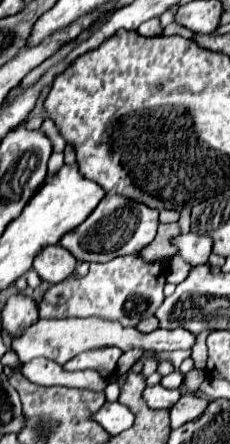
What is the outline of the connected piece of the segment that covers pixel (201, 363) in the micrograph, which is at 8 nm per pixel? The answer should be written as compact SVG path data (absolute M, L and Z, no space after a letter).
M204 330L197 336L197 344L193 346L192 348L192 354L191 357L193 358L195 364L195 368L199 368L201 370L204 370L206 368L206 362L207 362L207 346L206 346L206 338L207 336L212 332L213 330Z

